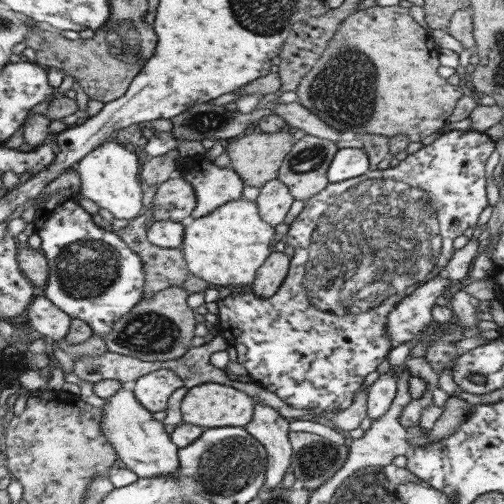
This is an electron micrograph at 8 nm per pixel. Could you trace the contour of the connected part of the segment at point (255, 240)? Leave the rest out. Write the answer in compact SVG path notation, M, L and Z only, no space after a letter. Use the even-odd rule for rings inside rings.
M244 198L225 202L207 216L183 222L183 240L179 248L187 270L211 287L239 286L252 282L255 271L276 240L273 227L259 218L255 202Z

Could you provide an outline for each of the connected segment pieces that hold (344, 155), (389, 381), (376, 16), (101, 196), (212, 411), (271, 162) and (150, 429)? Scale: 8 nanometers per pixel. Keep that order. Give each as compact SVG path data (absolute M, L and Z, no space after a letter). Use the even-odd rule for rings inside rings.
M340 148L327 167L329 183L355 178L369 170L368 158L359 148Z
M390 373L381 374L366 394L366 412L369 420L377 420L381 418L396 394L396 380L394 375Z
M373 5L353 11L336 27L321 56L299 79L295 89L297 103L343 135L381 134L389 138L403 135L409 142L420 142L432 132L446 128L455 103L467 92L465 84L451 85L437 75L439 49L425 29L409 15L408 8Z
M110 139L77 162L79 176L79 194L89 198L103 210L107 210L117 220L131 221L145 209L141 203L143 186L139 183L139 160L137 156L125 149L115 139Z
M206 383L188 388L180 402L181 421L204 429L243 427L253 416L254 399L243 392L223 384Z
M289 128L270 133L260 131L230 139L224 152L229 157L229 166L239 175L243 184L260 188L265 182L277 178L282 160L293 143L292 130Z
M120 388L115 395L105 399L105 404L101 406L101 409L103 409L103 416L101 416L101 422L99 422L99 429L115 450L120 466L129 469L138 478L173 476L179 470L178 449L171 443L171 439L163 429L161 421L151 418L151 413L135 400L132 392Z

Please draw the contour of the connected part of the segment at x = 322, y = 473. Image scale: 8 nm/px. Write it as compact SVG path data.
M288 431L288 442L292 449L292 456L289 463L289 470L294 475L294 480L299 480L301 485L310 492L323 482L327 481L339 468L340 462L344 462L345 449L338 449L337 446L319 435L307 432Z

